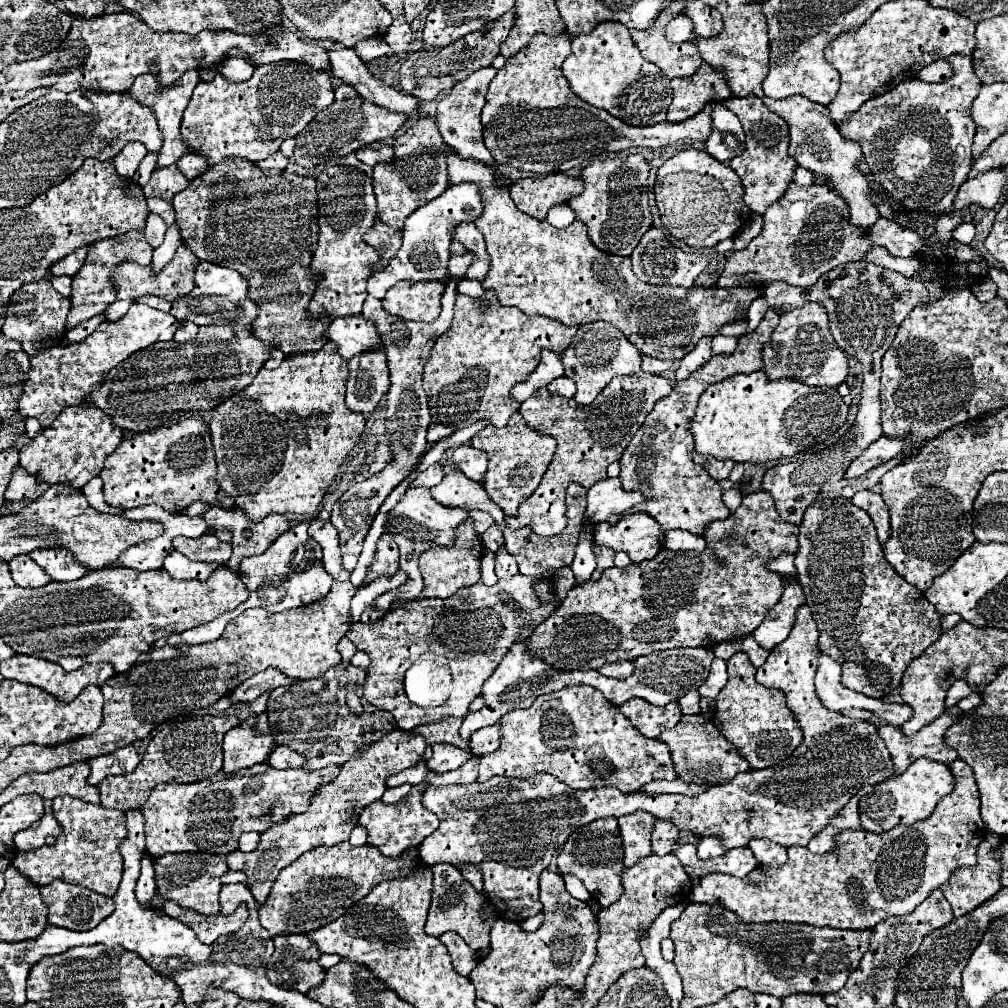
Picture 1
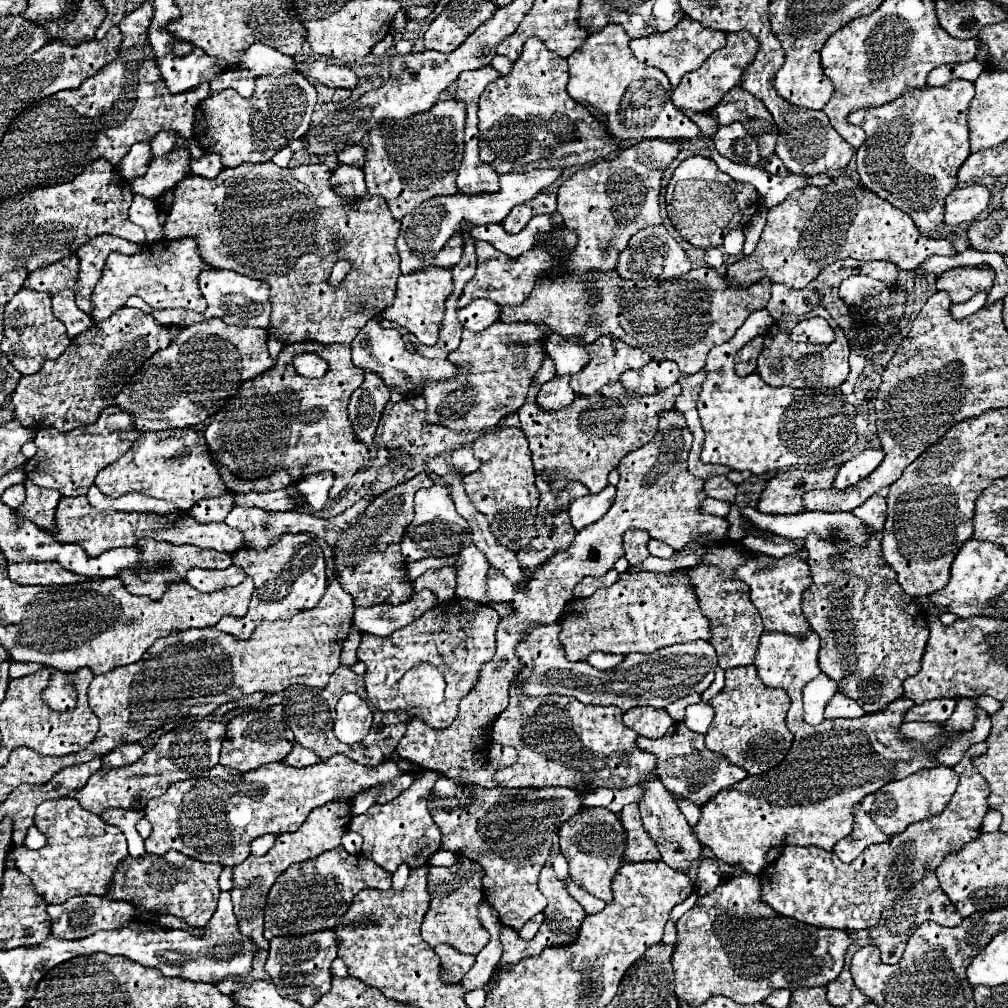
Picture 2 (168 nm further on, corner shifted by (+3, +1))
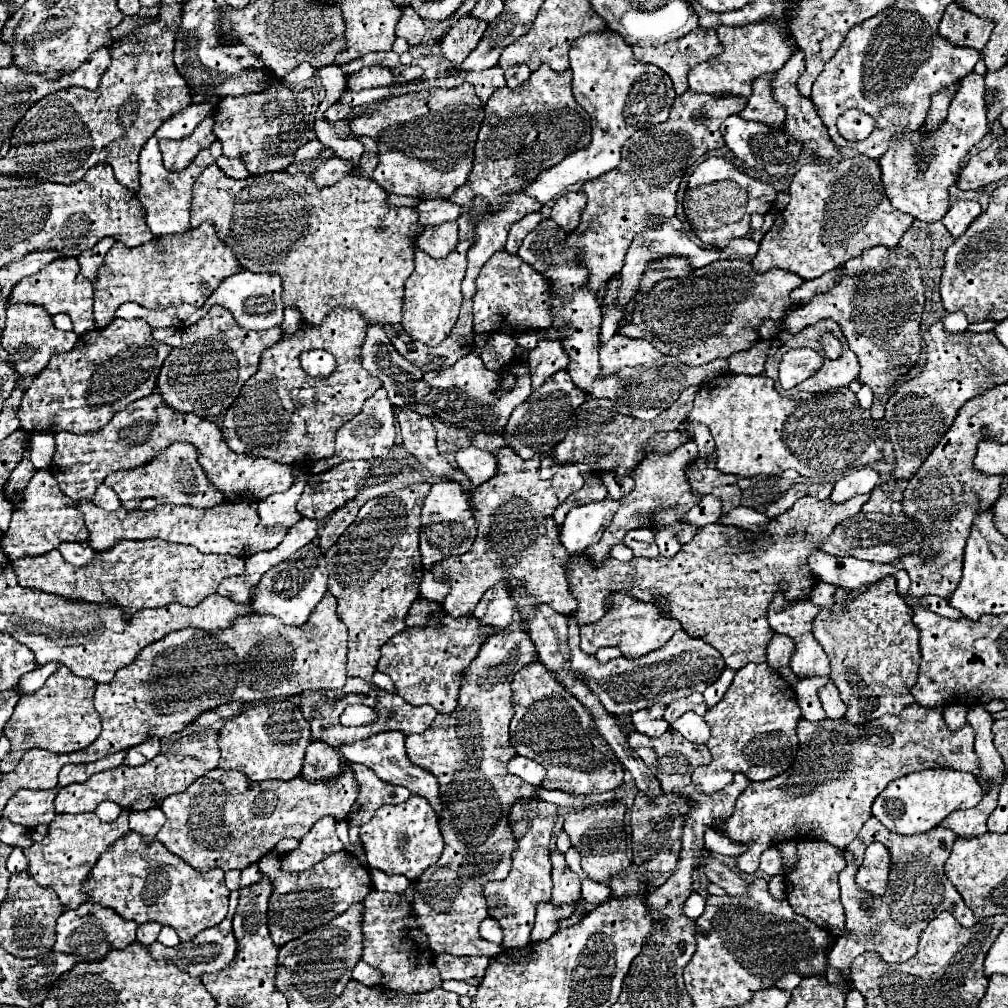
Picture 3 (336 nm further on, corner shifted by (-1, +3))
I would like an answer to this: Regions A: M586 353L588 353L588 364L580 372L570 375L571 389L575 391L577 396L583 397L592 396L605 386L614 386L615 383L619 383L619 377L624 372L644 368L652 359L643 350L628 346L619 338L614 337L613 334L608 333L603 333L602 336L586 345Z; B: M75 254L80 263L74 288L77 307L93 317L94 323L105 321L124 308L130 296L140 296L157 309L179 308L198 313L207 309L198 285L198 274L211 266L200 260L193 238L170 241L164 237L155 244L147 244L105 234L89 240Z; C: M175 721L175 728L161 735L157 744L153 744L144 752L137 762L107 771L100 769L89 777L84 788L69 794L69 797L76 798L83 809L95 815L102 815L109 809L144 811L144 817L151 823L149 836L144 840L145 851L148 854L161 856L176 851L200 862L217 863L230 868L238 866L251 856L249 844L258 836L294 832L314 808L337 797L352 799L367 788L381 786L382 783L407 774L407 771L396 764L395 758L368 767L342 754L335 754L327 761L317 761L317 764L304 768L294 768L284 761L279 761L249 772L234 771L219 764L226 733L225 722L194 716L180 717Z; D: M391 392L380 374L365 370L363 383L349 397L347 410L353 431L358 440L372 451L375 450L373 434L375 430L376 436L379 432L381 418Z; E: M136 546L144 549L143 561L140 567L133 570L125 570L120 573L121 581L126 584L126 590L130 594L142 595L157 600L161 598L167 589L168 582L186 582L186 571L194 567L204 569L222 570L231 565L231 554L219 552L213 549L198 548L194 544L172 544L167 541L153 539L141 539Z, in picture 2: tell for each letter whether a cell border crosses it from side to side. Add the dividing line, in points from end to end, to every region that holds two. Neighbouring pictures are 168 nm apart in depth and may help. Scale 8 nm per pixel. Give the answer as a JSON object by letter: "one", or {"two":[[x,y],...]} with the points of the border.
{"A":"one","B":{"two":[[144,243],[137,253],[111,251],[107,255],[101,274],[92,289],[90,314]]},"C":{"two":[[218,764],[201,775],[174,781],[162,793],[153,797],[144,806],[144,810]]},"D":"one","E":"one"}

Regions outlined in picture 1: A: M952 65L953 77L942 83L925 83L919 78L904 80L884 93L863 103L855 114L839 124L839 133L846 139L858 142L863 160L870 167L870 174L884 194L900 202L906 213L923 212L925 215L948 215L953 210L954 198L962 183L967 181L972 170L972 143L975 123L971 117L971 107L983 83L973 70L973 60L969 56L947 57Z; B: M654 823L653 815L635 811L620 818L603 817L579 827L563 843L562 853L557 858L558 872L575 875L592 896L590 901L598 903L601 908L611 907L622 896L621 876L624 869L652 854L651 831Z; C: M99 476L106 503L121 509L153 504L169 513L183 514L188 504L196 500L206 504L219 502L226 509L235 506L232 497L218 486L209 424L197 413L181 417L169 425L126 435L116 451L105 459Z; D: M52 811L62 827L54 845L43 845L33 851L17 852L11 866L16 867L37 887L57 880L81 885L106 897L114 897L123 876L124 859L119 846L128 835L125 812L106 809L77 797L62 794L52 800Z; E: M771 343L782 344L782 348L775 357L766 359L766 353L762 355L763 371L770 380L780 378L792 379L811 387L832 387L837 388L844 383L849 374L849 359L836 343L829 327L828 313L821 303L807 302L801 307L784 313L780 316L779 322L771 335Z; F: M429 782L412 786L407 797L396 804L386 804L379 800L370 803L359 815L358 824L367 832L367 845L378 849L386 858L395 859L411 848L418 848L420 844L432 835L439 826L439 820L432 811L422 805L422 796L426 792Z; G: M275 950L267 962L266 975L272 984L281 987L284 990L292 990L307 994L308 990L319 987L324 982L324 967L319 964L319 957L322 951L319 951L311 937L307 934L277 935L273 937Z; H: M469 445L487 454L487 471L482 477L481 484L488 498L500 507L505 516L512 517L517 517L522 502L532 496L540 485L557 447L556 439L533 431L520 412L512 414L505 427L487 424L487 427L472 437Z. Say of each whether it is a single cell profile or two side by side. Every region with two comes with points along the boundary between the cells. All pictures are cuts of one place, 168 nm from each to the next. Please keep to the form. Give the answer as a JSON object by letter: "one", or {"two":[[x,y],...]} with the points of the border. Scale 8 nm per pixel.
{"A":"one","B":{"two":[[618,818],[617,823],[623,851],[622,862],[625,867]]},"C":"one","D":"one","E":"one","F":"one","G":"one","H":"one"}

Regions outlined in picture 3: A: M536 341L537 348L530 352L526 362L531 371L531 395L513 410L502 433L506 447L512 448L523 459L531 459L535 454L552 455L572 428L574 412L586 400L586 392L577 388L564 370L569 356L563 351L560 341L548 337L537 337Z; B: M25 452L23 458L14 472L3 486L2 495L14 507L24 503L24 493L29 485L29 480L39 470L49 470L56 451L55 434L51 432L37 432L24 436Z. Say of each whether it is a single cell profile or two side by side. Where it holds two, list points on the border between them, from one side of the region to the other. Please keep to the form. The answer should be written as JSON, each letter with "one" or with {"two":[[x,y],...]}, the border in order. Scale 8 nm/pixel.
{"A":{"two":[[563,369],[556,371],[540,385],[532,389]]},"B":{"two":[[32,435],[30,460],[38,470]]}}

